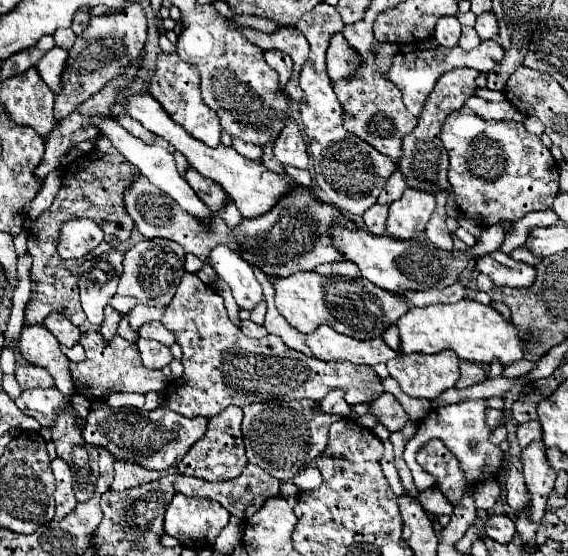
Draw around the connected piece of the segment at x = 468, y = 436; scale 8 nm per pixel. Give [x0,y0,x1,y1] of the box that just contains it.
[405,400,505,492]

